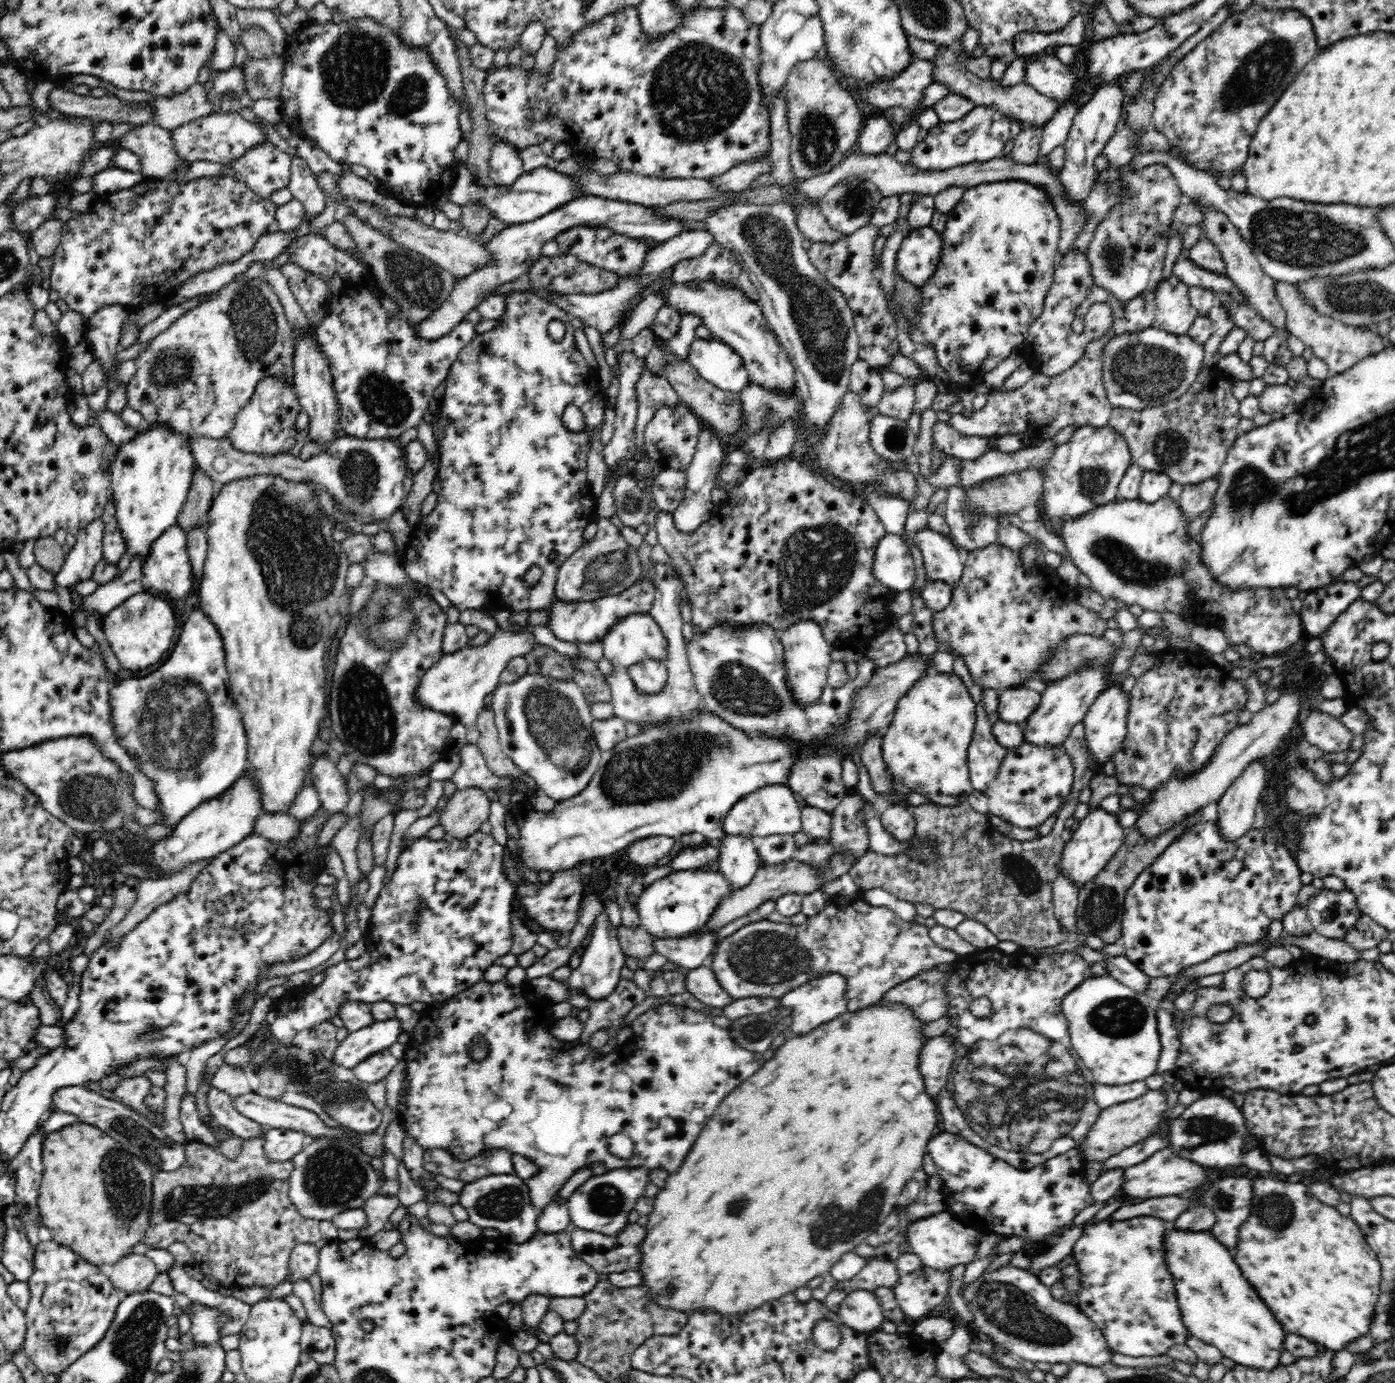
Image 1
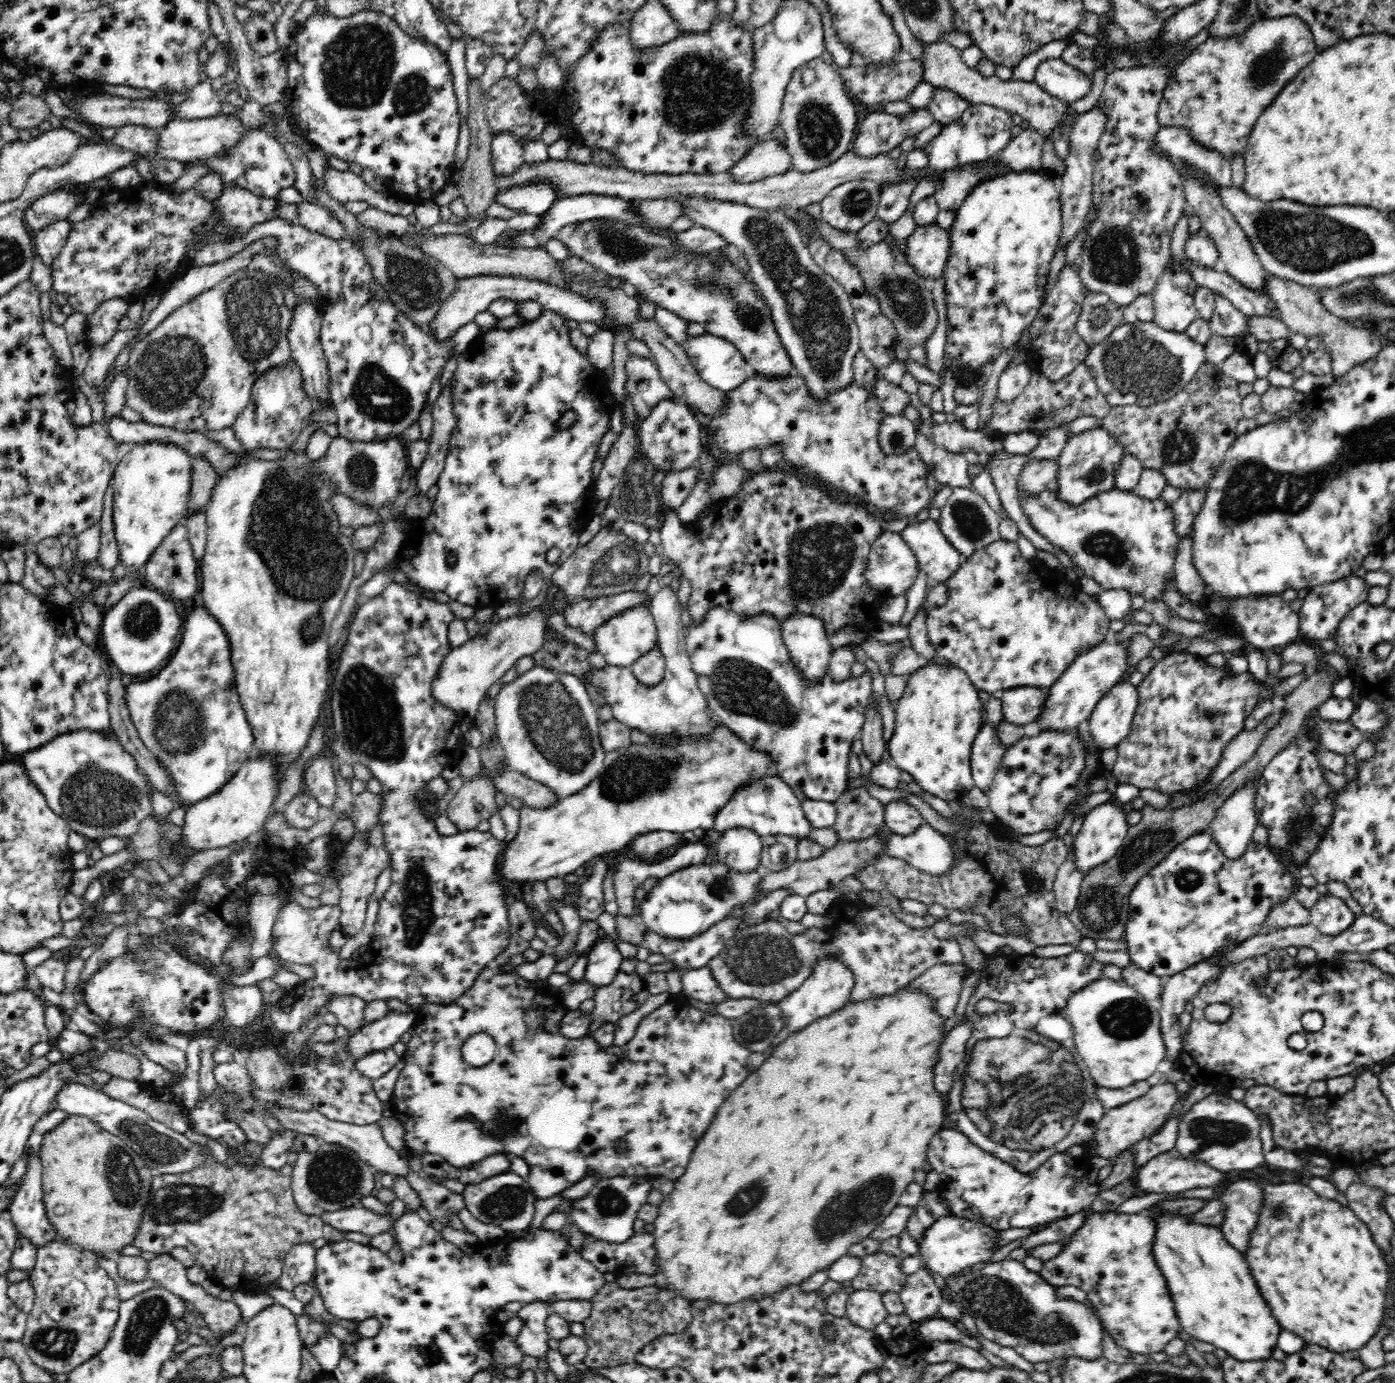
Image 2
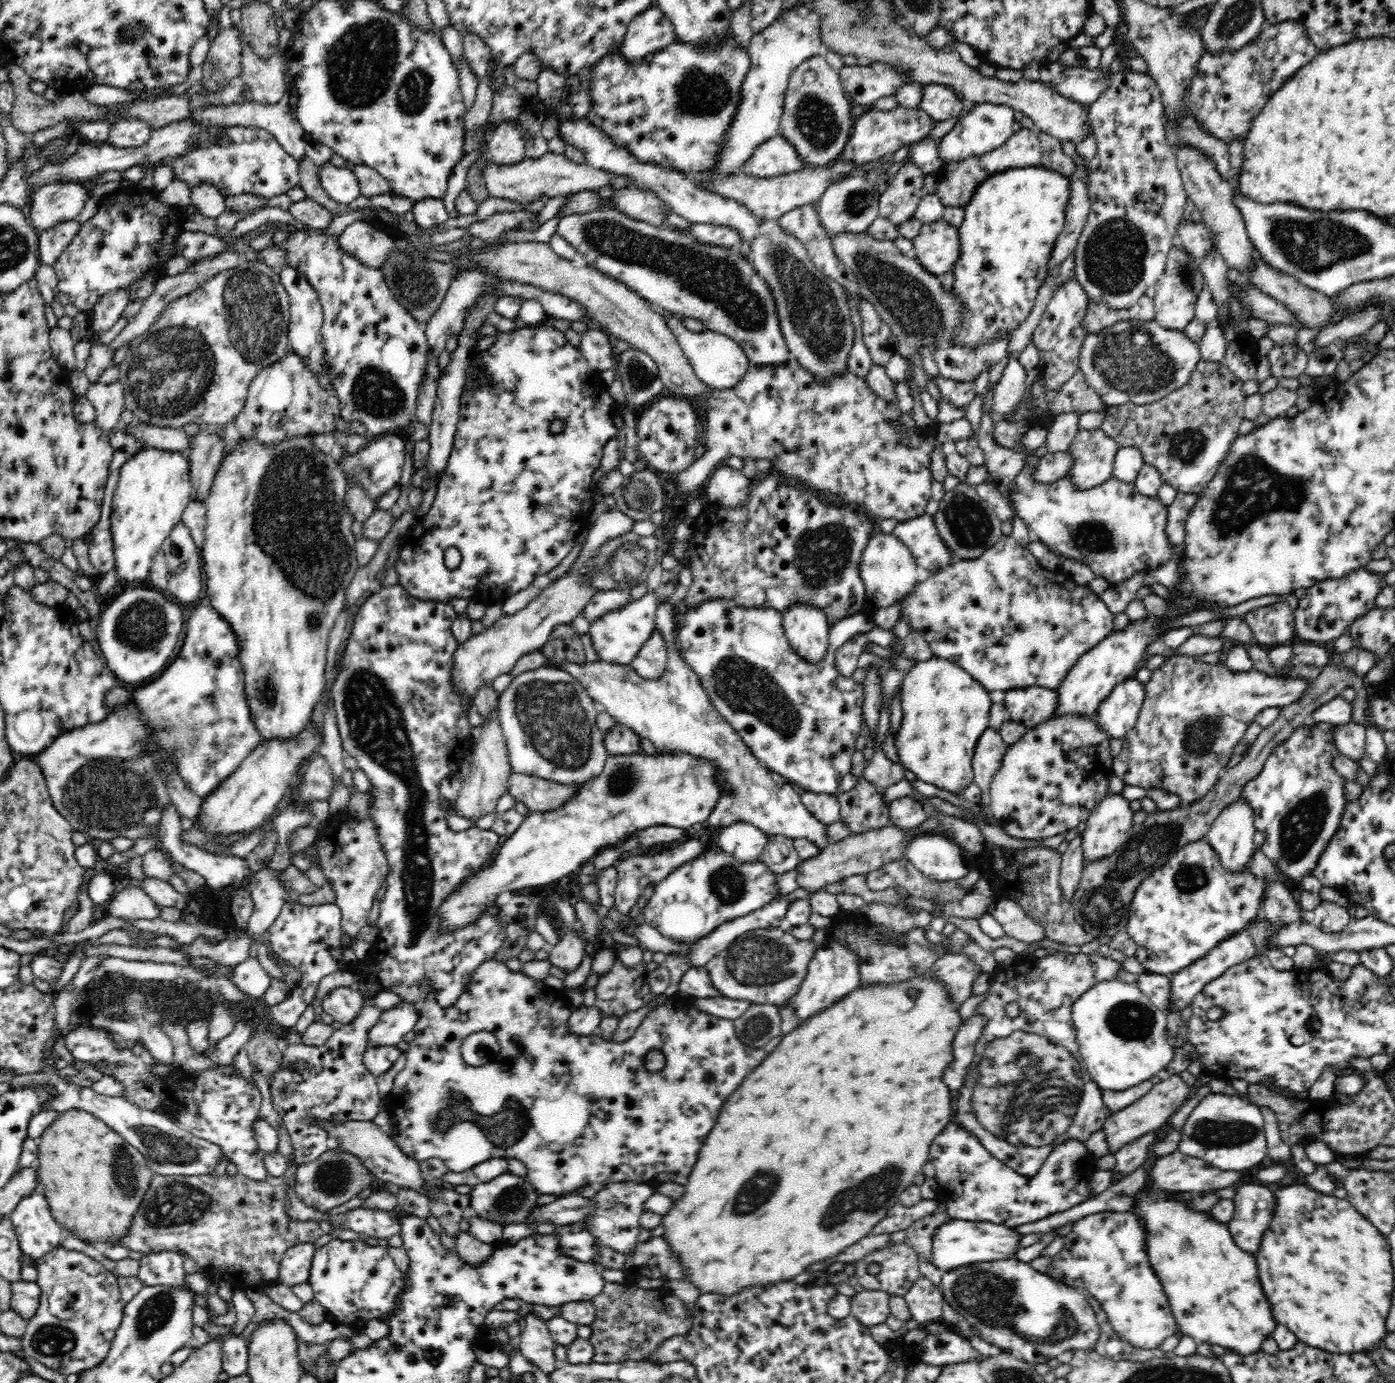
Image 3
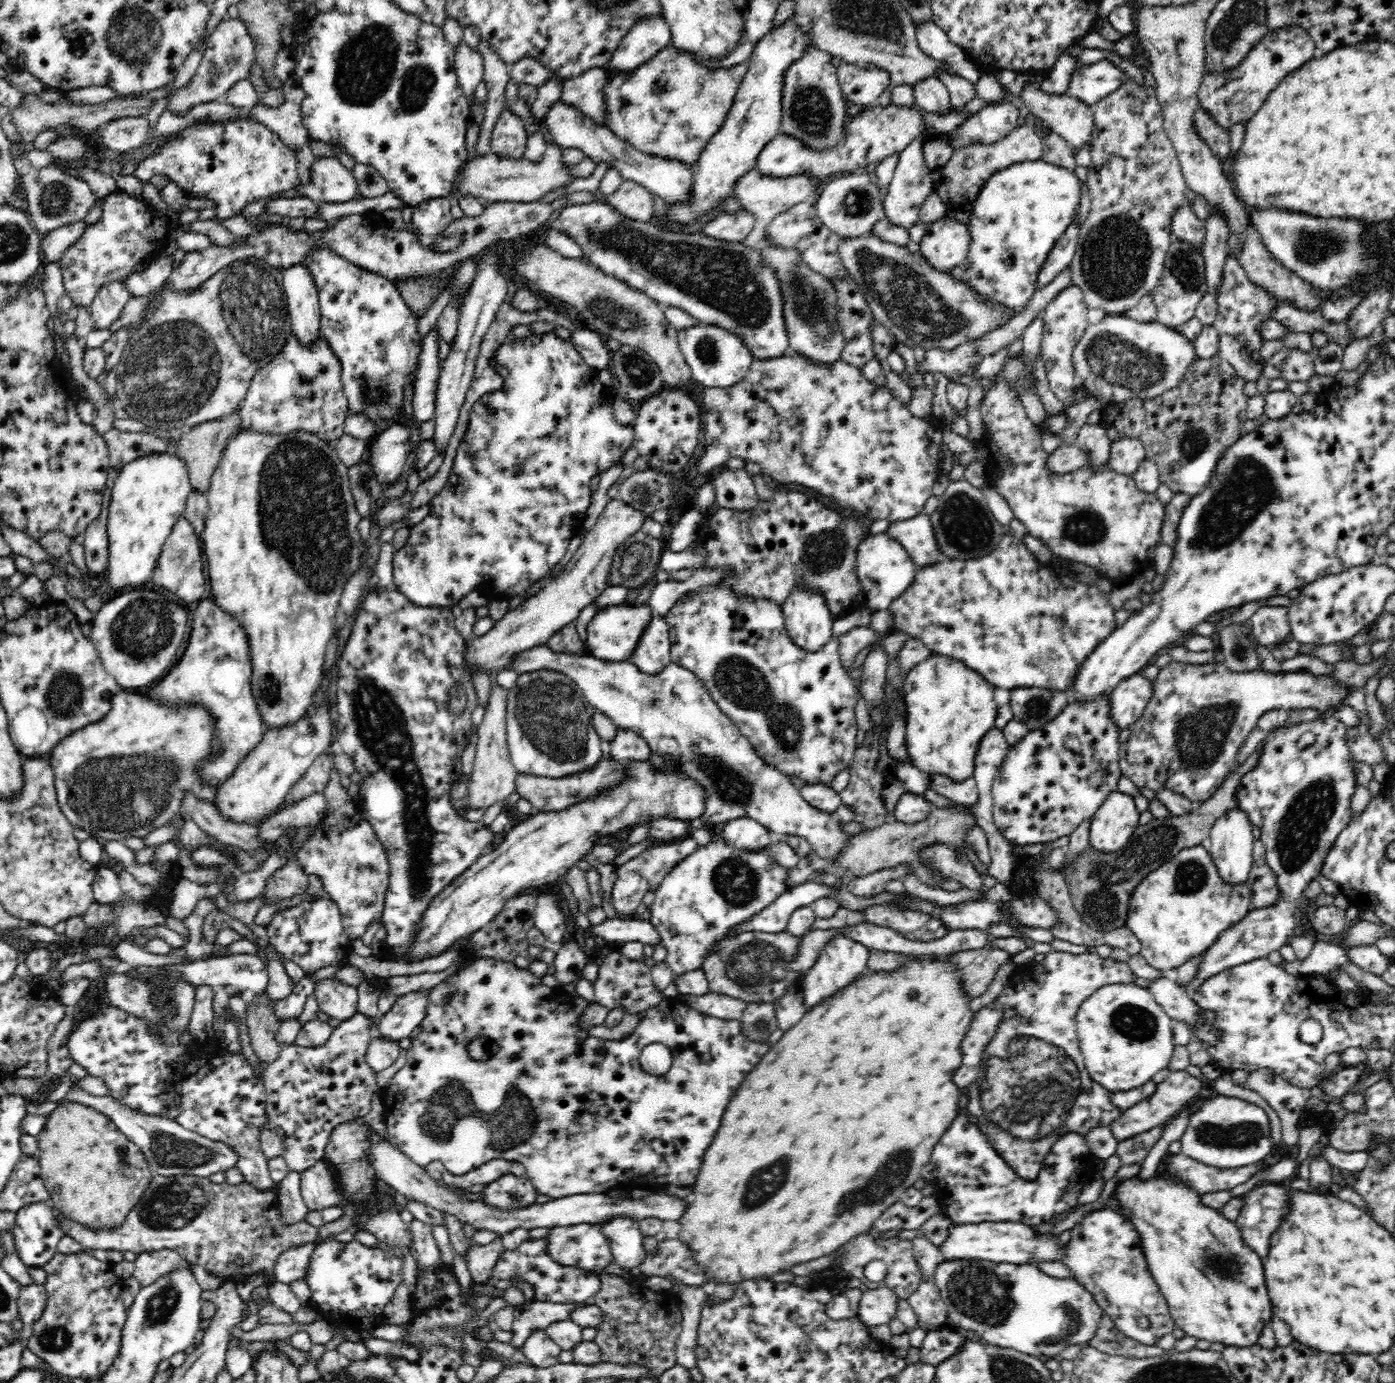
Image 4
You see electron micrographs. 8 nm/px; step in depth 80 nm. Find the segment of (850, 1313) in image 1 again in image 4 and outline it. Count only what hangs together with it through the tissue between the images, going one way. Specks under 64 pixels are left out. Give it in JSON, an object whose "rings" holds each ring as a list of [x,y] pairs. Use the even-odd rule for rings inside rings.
{"rings":[[[881,1284],[868,1285],[862,1290],[856,1316],[867,1327],[888,1325],[890,1320],[895,1318],[898,1300],[898,1296],[892,1289]]]}

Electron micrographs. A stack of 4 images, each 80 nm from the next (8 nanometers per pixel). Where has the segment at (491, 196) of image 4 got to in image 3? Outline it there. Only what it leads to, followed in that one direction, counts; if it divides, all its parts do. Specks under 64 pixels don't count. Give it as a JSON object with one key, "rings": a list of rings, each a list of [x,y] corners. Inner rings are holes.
{"rings":[[[550,152],[542,154],[538,159],[525,159],[518,164],[513,165],[496,165],[490,163],[484,170],[484,180],[486,188],[494,198],[506,198],[514,202],[526,204],[532,202],[540,196],[547,198],[556,198],[559,196],[570,196],[582,191],[599,192],[606,186],[613,192],[628,187],[638,187],[638,189],[650,190],[645,186],[637,186],[635,182],[623,174],[616,174],[608,170],[594,168],[589,164],[578,164],[567,160],[565,156],[557,156]]]}

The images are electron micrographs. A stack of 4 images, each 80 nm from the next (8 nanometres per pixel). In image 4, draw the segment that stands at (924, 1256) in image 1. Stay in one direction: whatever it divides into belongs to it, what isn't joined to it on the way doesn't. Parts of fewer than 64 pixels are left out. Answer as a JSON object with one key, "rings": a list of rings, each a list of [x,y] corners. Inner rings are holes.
{"rings":[[[1004,1221],[997,1223],[953,1223],[948,1228],[946,1240],[938,1244],[942,1261],[955,1260],[985,1260],[990,1262],[1010,1264],[1034,1264],[1040,1260],[1060,1260],[1064,1256],[1064,1246],[1058,1245],[1057,1238],[1049,1234],[1038,1236],[1034,1229],[1024,1223]]]}

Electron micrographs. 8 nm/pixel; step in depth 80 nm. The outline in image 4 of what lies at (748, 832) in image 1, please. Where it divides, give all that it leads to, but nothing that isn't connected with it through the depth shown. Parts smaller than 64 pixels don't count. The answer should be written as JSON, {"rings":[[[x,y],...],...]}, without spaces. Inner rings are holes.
{"rings":[[[546,645],[525,650],[514,657],[510,668],[517,675],[524,672],[555,670],[569,676],[576,682],[586,701],[596,712],[604,713],[619,728],[636,731],[652,751],[667,762],[679,764],[690,778],[693,778],[707,792],[704,819],[713,828],[720,828],[737,818],[751,818],[768,829],[782,835],[800,836],[812,846],[820,858],[834,858],[847,844],[849,837],[842,832],[842,823],[836,814],[832,815],[808,804],[796,788],[791,777],[764,763],[754,751],[750,741],[740,733],[740,729],[719,710],[716,702],[708,695],[707,688],[697,676],[687,668],[671,662],[662,672],[655,675],[641,674],[629,661],[610,662],[600,660],[591,654],[576,656],[572,653],[556,653]]]}

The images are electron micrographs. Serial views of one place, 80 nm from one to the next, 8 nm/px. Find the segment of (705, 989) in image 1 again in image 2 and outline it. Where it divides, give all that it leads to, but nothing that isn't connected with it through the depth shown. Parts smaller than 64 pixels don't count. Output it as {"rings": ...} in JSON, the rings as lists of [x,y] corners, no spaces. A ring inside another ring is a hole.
{"rings":[[[709,967],[688,969],[681,974],[681,981],[683,993],[698,1002],[717,1005],[729,998],[716,982]]]}

